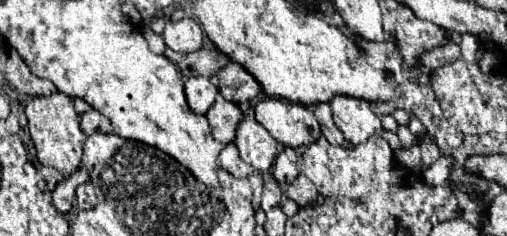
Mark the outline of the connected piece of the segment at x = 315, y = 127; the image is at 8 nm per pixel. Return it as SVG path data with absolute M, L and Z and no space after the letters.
M264 97L256 105L256 121L286 147L310 145L320 137L320 125L306 105L282 101L278 97Z

